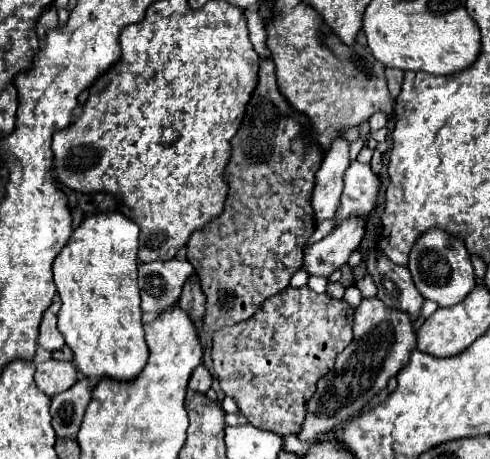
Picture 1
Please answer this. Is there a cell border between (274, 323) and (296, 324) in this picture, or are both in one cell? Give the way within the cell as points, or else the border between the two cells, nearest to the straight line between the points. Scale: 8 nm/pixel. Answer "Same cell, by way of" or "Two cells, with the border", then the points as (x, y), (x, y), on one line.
Same cell, by way of (285, 326)

